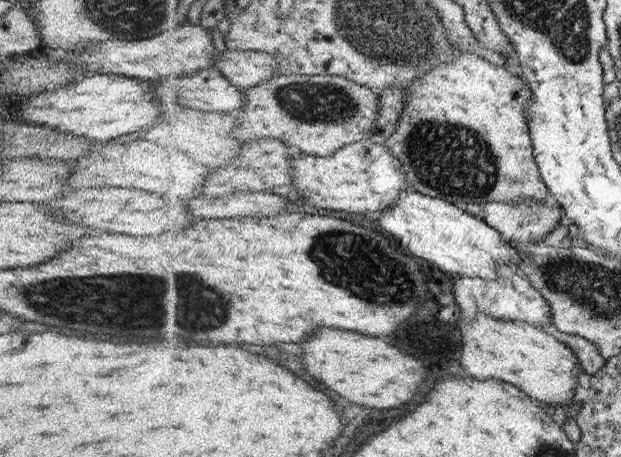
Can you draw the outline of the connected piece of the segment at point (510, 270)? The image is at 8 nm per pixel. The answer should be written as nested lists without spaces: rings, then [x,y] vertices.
[[[497,266],[498,279],[490,279],[486,282],[486,306],[482,304],[482,311],[494,315],[497,319],[504,321],[526,321],[530,324],[542,328],[543,325],[553,324],[553,311],[550,310],[549,303],[543,298],[538,289],[522,276],[513,266]]]

